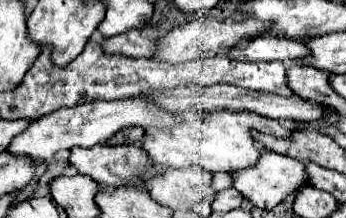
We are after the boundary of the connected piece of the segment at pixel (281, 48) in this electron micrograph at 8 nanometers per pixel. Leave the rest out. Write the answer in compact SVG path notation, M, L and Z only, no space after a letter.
M261 36L251 40L247 48L231 50L229 56L231 60L239 62L301 62L305 56L309 56L309 48L303 42Z

